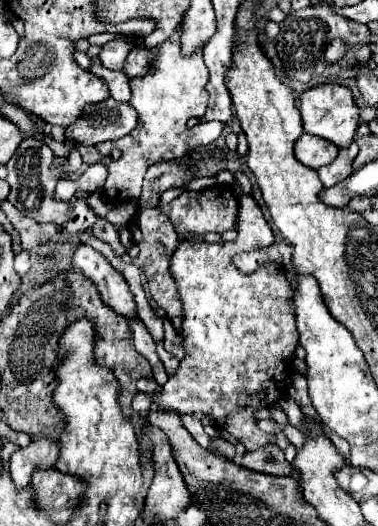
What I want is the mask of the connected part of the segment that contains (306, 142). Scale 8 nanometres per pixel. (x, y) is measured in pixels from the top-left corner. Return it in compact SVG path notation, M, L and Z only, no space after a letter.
M303 133L295 143L297 159L311 169L329 165L337 157L337 153L339 153L339 149L333 143L321 139L321 137L307 135L307 133Z

